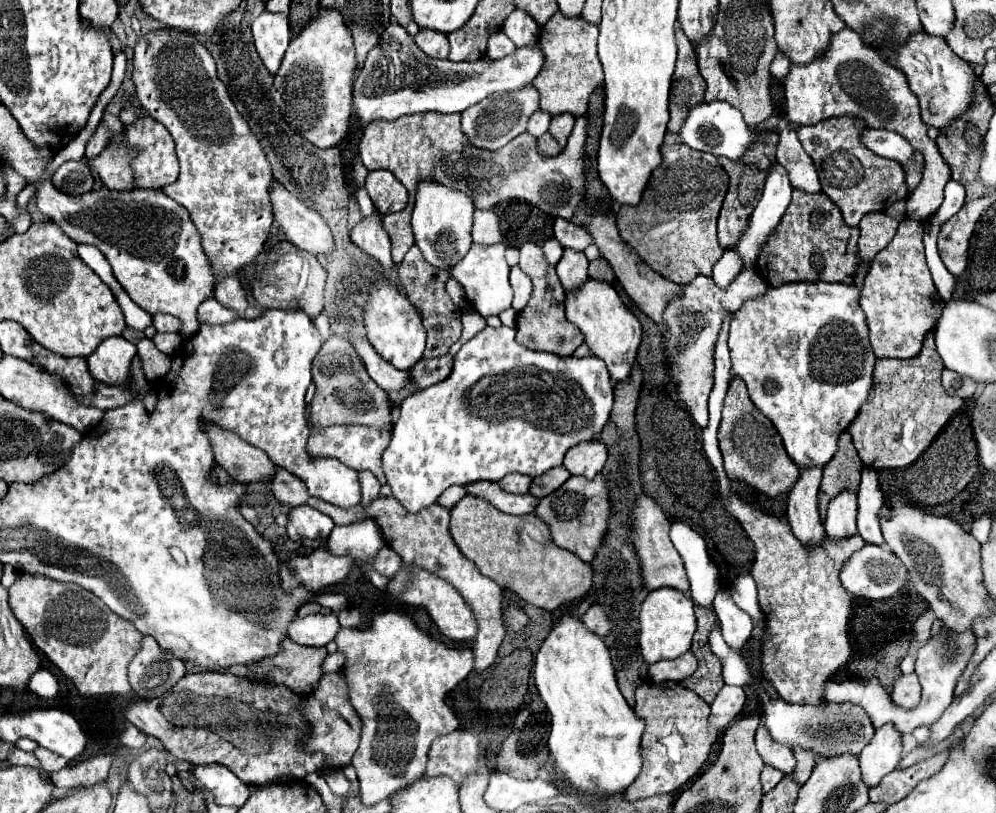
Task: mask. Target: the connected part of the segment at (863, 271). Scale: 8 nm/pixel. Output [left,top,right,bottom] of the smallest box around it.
[855,211,899,289]

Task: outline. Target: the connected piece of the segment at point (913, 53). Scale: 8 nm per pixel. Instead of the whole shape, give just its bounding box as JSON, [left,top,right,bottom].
[879,33,979,129]

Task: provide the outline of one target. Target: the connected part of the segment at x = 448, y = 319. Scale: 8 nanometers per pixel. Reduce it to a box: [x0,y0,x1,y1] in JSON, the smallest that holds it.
[399,245,461,357]

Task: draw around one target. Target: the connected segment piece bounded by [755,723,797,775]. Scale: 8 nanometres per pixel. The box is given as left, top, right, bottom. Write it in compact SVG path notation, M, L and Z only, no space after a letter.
M759 723L759 729L755 733L755 745L757 745L757 751L765 765L771 765L785 775L793 773L795 763L797 763L793 757L793 751L787 749L785 745L775 743L775 739L771 739L771 733L767 733L763 729L763 723Z

